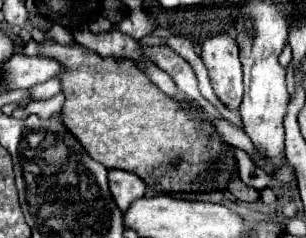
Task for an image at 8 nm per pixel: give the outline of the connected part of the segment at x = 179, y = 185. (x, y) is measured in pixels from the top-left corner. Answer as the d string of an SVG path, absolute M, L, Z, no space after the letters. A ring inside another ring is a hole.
M56 40L42 42L42 52L46 56L56 58L64 64L66 72L60 76L62 80L62 92L66 96L64 108L60 112L62 122L74 136L80 140L80 144L86 148L86 152L106 164L106 168L120 168L134 172L140 176L148 186L152 186L160 194L172 194L172 192L186 192L186 194L206 194L206 192L226 192L228 182L238 172L238 160L234 156L234 150L230 144L226 144L214 124L204 116L204 110L192 102L178 102L164 94L150 78L148 74L130 58L102 58L100 54L88 50L88 48L66 48L58 44Z

